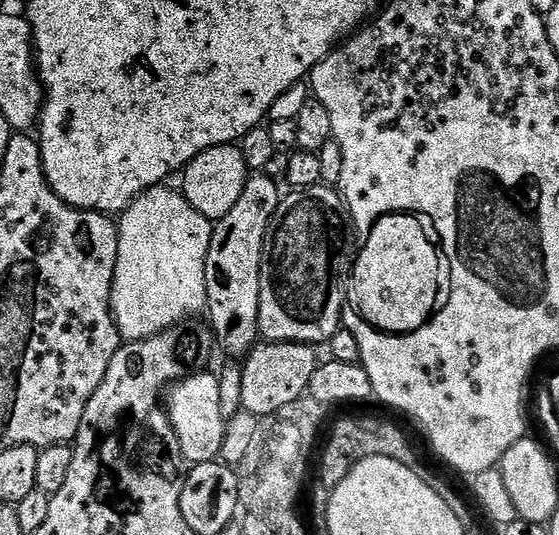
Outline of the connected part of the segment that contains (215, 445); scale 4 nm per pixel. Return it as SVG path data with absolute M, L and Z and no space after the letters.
M208 371L194 372L171 385L172 397L166 400L167 414L172 419L176 437L180 439L180 455L192 466L215 461L222 450L226 418L222 414L222 397L218 394L220 377L215 371Z

